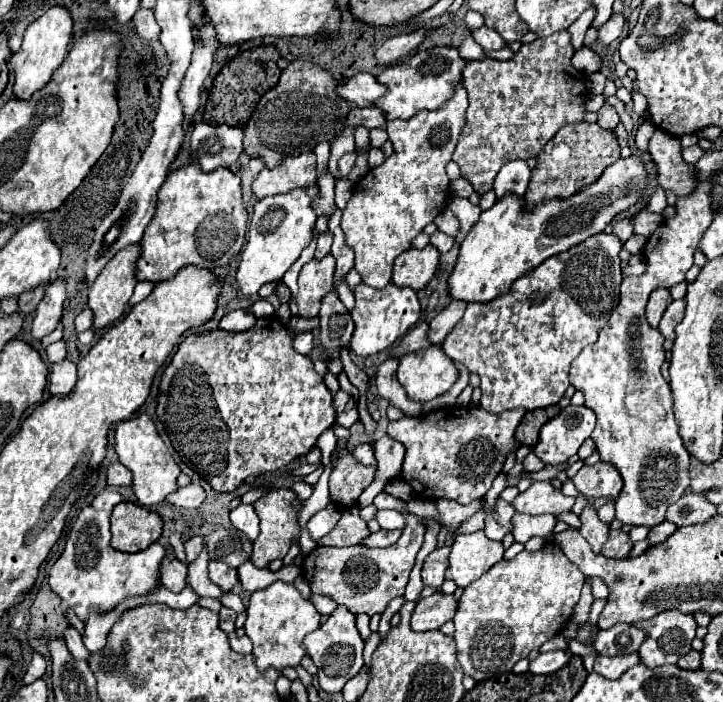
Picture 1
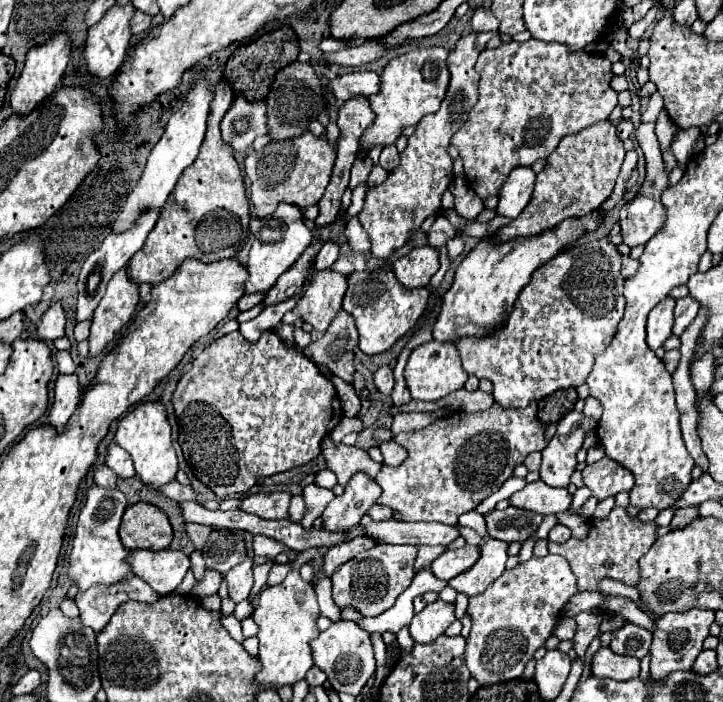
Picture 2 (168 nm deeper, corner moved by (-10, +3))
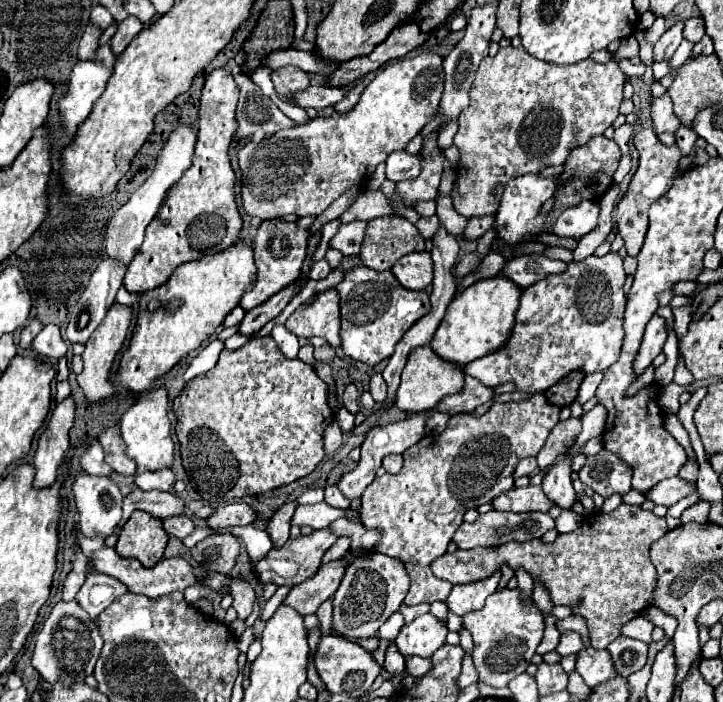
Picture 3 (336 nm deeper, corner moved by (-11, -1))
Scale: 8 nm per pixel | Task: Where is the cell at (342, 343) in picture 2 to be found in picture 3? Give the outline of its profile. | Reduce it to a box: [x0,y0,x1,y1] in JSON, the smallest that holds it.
[342,378,360,414]

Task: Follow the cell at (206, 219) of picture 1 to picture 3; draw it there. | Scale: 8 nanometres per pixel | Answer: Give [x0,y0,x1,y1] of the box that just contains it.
[124,68,242,294]

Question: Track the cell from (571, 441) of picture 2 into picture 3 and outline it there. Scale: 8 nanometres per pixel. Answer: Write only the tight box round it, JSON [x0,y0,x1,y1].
[542,456,578,510]

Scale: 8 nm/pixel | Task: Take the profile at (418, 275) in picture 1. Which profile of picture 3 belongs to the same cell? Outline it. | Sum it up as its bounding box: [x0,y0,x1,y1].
[392,252,432,290]

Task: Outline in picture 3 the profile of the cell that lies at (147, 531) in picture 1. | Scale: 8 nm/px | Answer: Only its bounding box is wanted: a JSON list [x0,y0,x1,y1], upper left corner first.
[116,510,168,568]

